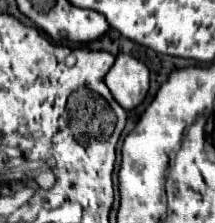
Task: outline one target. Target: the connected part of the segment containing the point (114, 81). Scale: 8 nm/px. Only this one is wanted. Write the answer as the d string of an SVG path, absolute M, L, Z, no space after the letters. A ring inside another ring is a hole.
M118 54L104 82L110 88L114 100L124 110L132 110L140 106L148 94L150 72L148 72L148 66L138 58L130 54Z

